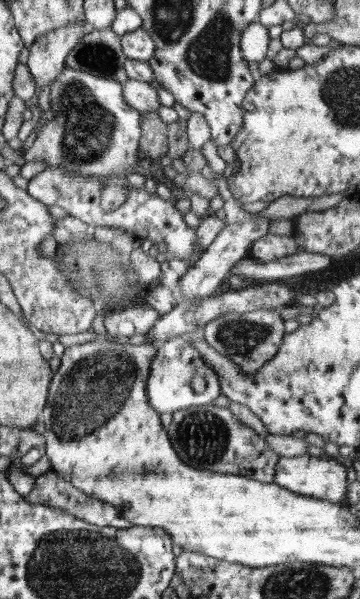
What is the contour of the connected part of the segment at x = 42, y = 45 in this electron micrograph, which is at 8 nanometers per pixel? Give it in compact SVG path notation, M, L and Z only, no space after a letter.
M86 22L68 25L41 34L29 48L27 66L33 76L36 89L42 90L53 83L66 67L67 55L83 38Z

